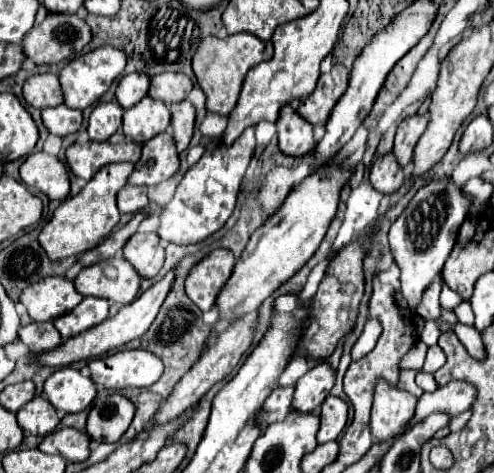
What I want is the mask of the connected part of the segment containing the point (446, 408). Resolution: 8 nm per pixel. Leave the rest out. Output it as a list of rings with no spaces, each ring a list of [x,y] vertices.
[[[455,381],[455,383],[447,383],[445,387],[439,387],[433,393],[423,393],[417,401],[417,411],[411,419],[413,427],[415,423],[419,423],[421,419],[433,415],[433,413],[445,413],[445,415],[459,415],[463,411],[467,411],[471,407],[471,403],[475,401],[475,389],[469,383],[463,381]]]

